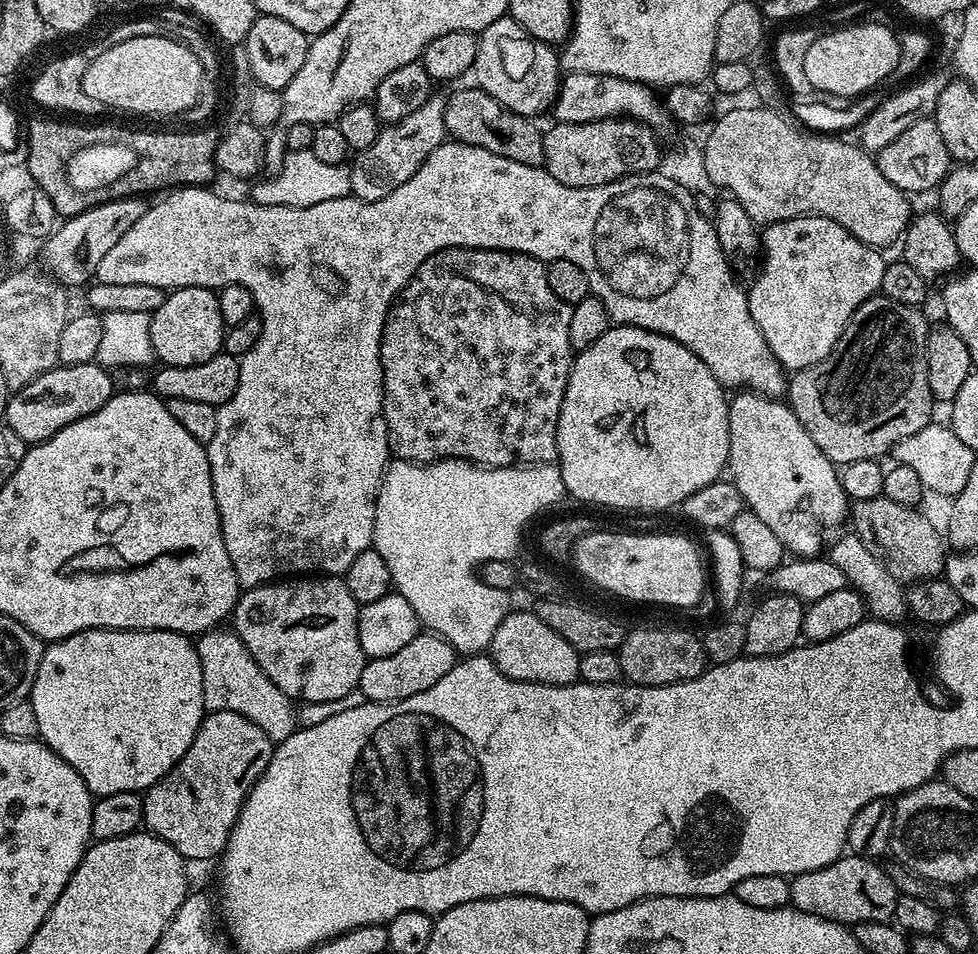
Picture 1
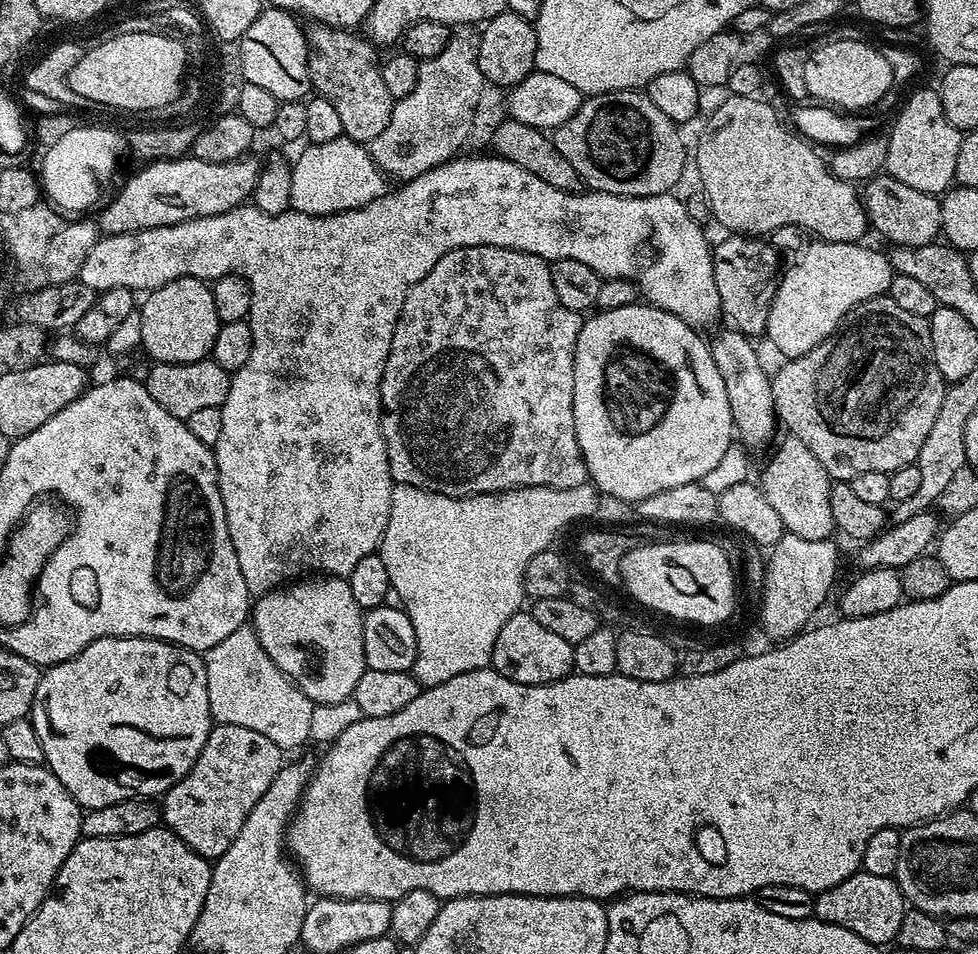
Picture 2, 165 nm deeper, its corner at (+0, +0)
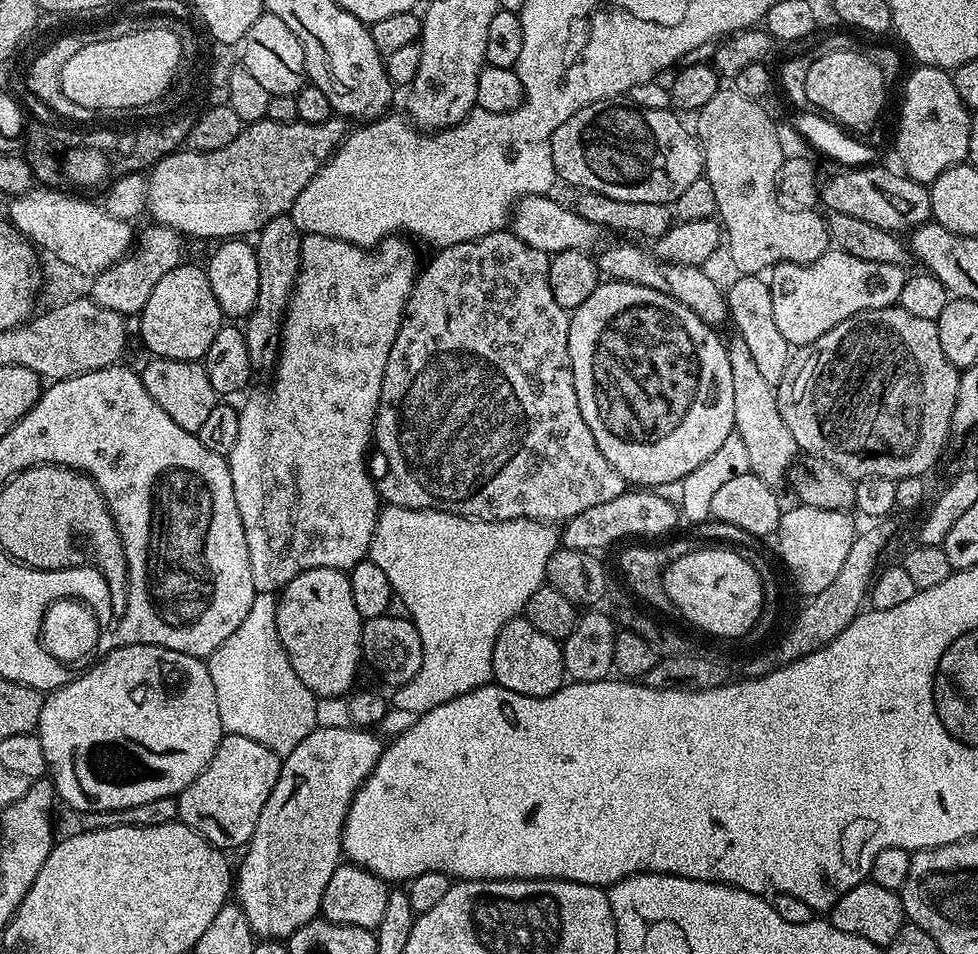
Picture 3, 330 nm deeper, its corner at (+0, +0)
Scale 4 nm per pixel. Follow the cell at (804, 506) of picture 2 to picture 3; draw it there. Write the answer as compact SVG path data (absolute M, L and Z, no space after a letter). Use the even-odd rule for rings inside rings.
M737 335L731 339L727 341L726 347L730 358L730 378L734 381L734 430L747 447L749 472L762 478L762 482L776 486L779 480L781 483L787 477L789 468L798 458L794 434L790 434L786 422L782 422L775 387L766 382L764 375L759 372L746 342L742 342L742 338Z

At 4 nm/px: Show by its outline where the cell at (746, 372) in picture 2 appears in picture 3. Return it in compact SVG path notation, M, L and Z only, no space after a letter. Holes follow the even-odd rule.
M616 238L613 244L608 244L600 253L595 253L594 259L601 277L608 280L621 280L638 286L650 286L662 294L672 296L682 306L694 310L702 322L710 326L720 326L728 320L728 301L723 287L716 285L716 280L710 273L704 272L701 266L682 266L681 264L665 264L658 262L651 251L639 248L636 244L627 244L627 239Z

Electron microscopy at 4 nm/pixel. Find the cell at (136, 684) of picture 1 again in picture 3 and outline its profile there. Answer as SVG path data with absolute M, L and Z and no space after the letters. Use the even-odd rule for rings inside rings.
M127 644L121 648L105 651L92 667L85 668L73 675L72 681L56 688L44 697L38 735L42 742L42 750L46 750L46 762L54 791L61 801L65 800L77 813L94 810L122 810L130 806L139 806L141 802L151 802L153 798L179 797L198 774L214 758L214 750L218 750L218 742L226 733L223 730L221 715L218 714L217 695L210 678L207 663L199 656L182 654L178 650L170 650L153 644Z

